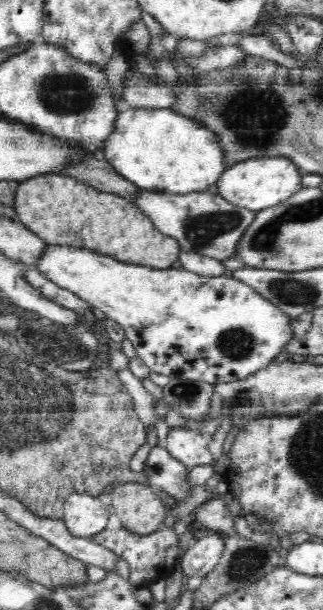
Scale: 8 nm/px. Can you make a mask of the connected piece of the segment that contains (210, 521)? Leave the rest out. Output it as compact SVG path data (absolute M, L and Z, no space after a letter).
M218 497L212 498L208 503L200 505L195 510L196 519L208 529L223 535L237 535L234 530L234 519L226 504Z

